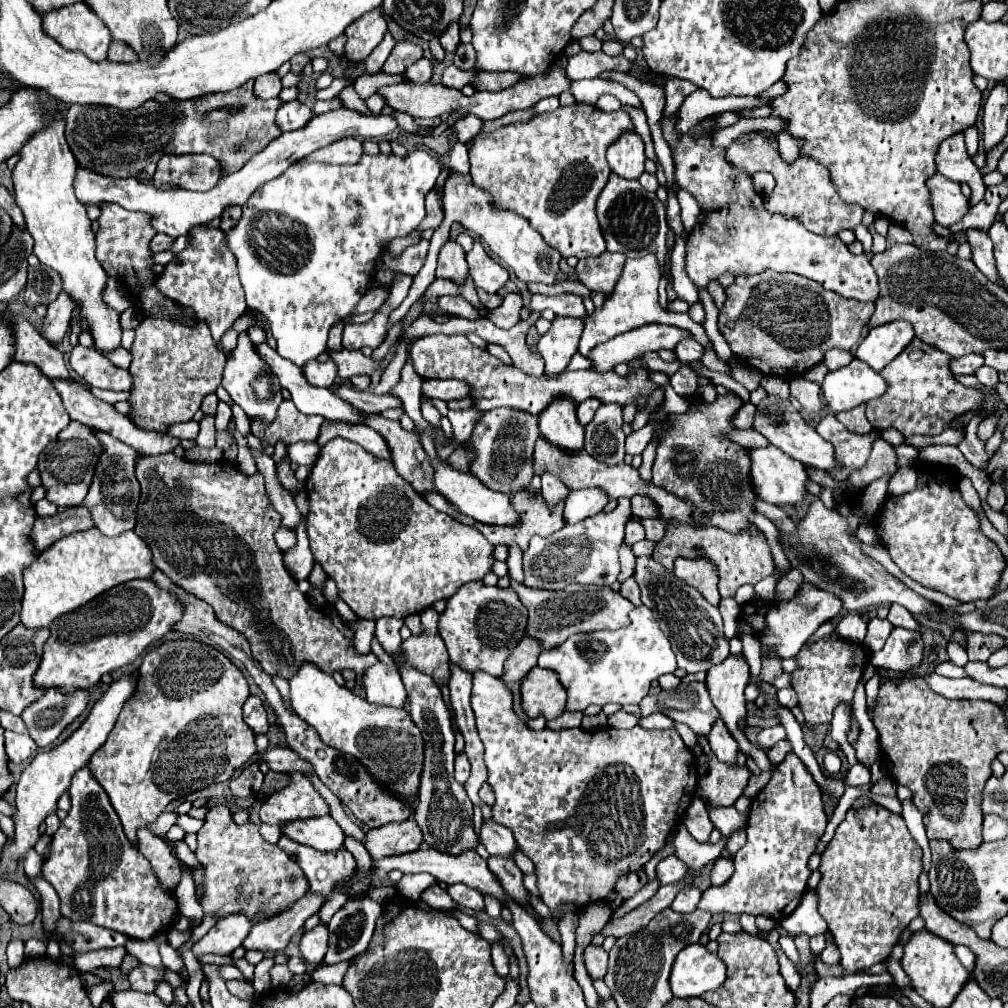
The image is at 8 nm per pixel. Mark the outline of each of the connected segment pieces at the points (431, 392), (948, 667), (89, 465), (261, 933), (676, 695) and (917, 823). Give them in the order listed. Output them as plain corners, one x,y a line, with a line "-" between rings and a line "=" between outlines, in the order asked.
427,379
422,383
422,394
425,397
429,397
429,399
451,401
451,399
467,397
469,395
469,387
467,387
467,383
461,383
461,381
456,379
=
945,661
945,663
937,665
935,671
937,671
939,675
943,675
943,677
967,677
965,669
963,669
963,667
957,667
957,665
951,663
951,661
=
71,421
57,437
57,441
49,443
41,453
37,469
41,473
41,485
47,491
47,499
57,507
77,507
89,491
95,463
101,451
101,443
93,437
91,427
85,427
77,421
=
307,891
301,899
289,905
281,915
273,915
273,919
263,919
253,927
253,931
245,937
245,949
259,949
263,953
277,953
283,951
289,939
303,927
305,919
321,909
325,899
321,895
313,895
=
681,683
675,689
661,691
659,695
647,695
641,703
641,715
663,713
677,723
691,727
695,735
707,737
713,721
719,717
717,709
711,707
707,687
703,683
=
909,799
902,802
902,808
903,811
901,816
903,817
911,836
915,839
923,851
923,872
928,873
931,868
931,850
929,847
929,839
923,824
922,815

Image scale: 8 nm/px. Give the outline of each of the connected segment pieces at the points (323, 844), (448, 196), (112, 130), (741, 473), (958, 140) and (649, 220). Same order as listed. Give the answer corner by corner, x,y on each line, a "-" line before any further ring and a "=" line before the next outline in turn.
323,815
321,819
297,819
297,823
285,823
285,827
279,829
285,837
317,851
343,849
345,833
329,815
=
453,173
447,183
445,183
445,192
443,196
443,207
445,212
444,222
435,230
428,250
428,255
421,269
421,273
413,279
413,285
409,289
409,295
405,297
400,306
395,309
389,316
387,331
389,331
397,322
405,317
405,313
409,311
409,307
425,293
425,289
431,285
431,281
435,279
437,268
437,260
439,251
446,242
453,221
459,221
463,227
467,227
467,231
473,231
475,235
479,235
489,249
499,255
499,259
513,269
513,273
523,281
523,283
547,283
553,285
555,275
559,271
559,261
561,255
557,251
553,251
553,247
549,247
541,235
537,231
533,231
533,227
529,227
527,219
521,219
521,215
513,213
513,211
499,211
493,209
493,199
487,191
481,191
477,185
473,185
471,175
461,175
461,173
=
253,81
241,85
237,91
213,93
201,99
189,101
169,101
165,105
149,101
133,111
117,111
115,107
97,105
71,105
67,109
67,143
81,167
109,177
133,177
145,165
157,163
163,155
187,155
187,153
207,153
221,161
225,175
239,171
257,151
263,151
281,131
275,123
275,113
281,107
279,99
257,99
253,95
=
719,395
715,403
705,403
701,399
691,399
691,409
683,415
669,415
673,421
673,429
663,433
661,443
657,447
657,459
653,465
653,483
667,489
669,493
689,501
695,509
695,515
699,519
705,519
713,523
719,529
737,533
749,527
755,527
749,523
749,515
753,515
753,501
757,499
751,487
751,477
749,477
749,455
745,449
741,449
735,443
729,443
727,439
721,439
721,431
733,429
731,427
731,417
735,411
741,407
741,399
735,395
=
963,133
951,135
943,143
939,143
935,163
937,163
937,171
941,175
945,175
947,179
953,179
957,183
967,183
971,187
971,191
973,191
969,197
971,207
983,199
983,195
985,195
983,177
965,149
=
611,173
605,189
601,191
597,199
597,217
603,231
603,237
607,241
607,251
617,251
627,257
643,257
649,253
657,255
657,261
661,263
661,275
667,277
667,299
675,301
677,293
673,291
673,279
669,271
665,269
667,263
667,233
669,227
665,227
665,205
657,199
655,193
645,191
639,181
623,179
615,173

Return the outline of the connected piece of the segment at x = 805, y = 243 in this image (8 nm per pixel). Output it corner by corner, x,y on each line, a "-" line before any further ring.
663,117
661,119
663,135
673,151
677,183
681,185
681,189
689,191
699,201
699,205
703,209
699,219
697,219
697,225
693,229
693,235
687,241
687,273
697,287
707,287
707,283
711,279
717,279
725,271
729,271
733,275
755,275
755,273
773,269
773,271
789,271
789,273
797,273
801,277
813,279
813,281
821,283
825,289
835,291
845,299
871,301
871,303
877,301
879,283
877,283
877,275
875,275
865,253
851,255
847,245
839,237
815,235
815,233
807,231
797,219
785,219
783,215
769,213
763,207
763,197
753,191
751,177
725,161
725,149
711,145
713,131
703,133
699,129
699,125
695,125
687,135
679,137
675,133
675,123
677,123
677,117
673,117
673,119

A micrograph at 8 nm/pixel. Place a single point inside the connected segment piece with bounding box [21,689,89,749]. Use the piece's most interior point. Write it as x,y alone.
45,719

